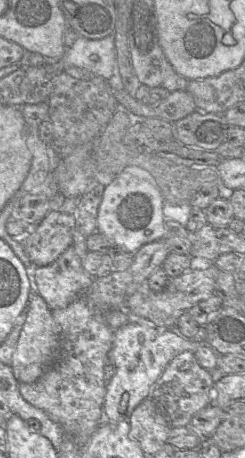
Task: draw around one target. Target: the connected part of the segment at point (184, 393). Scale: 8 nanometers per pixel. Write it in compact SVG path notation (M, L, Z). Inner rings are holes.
M184 351L169 362L152 388L150 396L171 428L186 426L199 411L210 405L214 385L210 372L199 365L194 353Z

